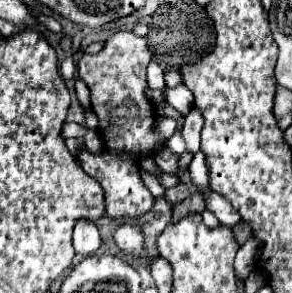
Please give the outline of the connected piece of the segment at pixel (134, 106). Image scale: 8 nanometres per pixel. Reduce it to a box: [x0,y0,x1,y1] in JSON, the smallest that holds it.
[77,31,165,219]

